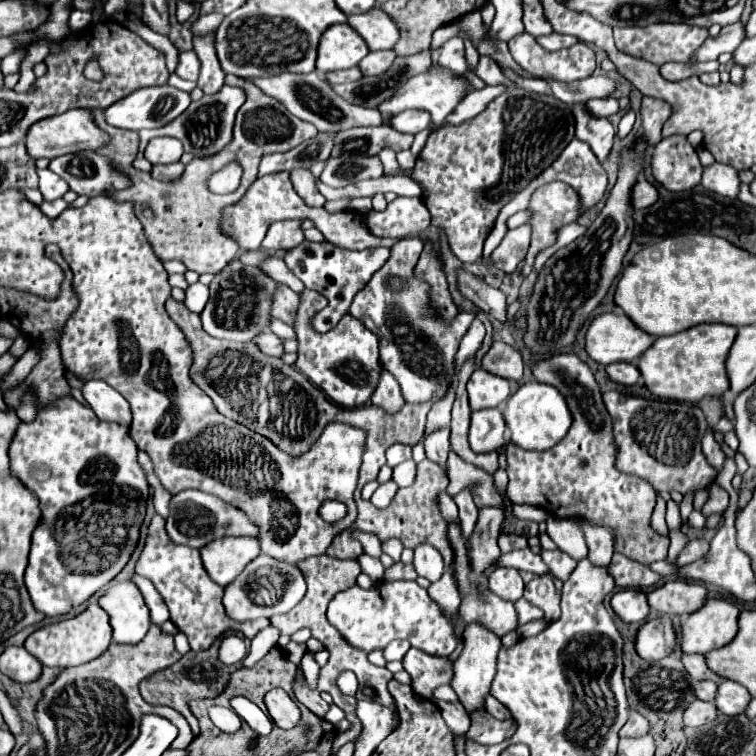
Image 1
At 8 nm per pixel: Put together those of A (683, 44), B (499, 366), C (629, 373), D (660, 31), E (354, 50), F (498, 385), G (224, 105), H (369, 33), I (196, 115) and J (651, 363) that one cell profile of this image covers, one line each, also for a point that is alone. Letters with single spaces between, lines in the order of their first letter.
A D
B
C
E
F
G I
H
J

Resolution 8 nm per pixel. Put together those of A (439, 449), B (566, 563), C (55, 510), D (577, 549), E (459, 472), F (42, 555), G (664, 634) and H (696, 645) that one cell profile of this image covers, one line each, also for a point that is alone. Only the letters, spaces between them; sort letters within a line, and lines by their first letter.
A
B
C F
D
E
G
H

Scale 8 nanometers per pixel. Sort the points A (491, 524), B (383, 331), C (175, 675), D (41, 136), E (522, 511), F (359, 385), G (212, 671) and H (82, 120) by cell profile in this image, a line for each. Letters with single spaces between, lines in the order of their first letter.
A
B
C G
D H
E
F

